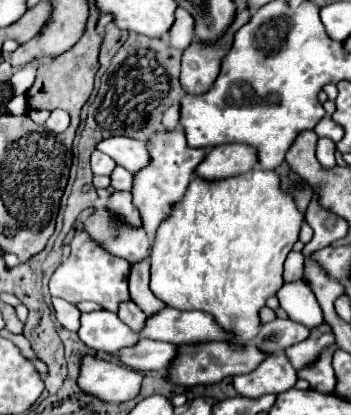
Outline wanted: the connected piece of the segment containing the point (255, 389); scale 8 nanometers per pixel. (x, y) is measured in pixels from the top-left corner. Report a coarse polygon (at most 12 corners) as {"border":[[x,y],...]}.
{"border":[[286,354],[234,376],[240,396],[280,394],[298,376]]}

